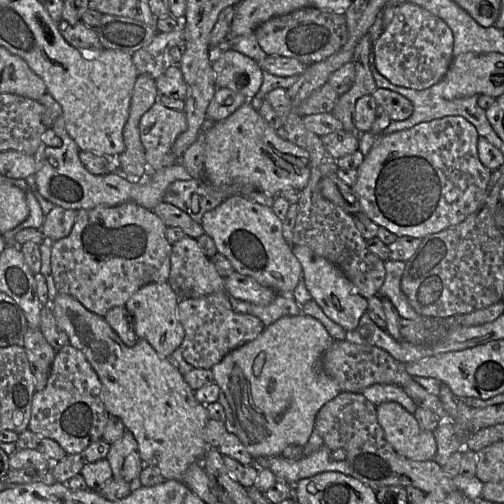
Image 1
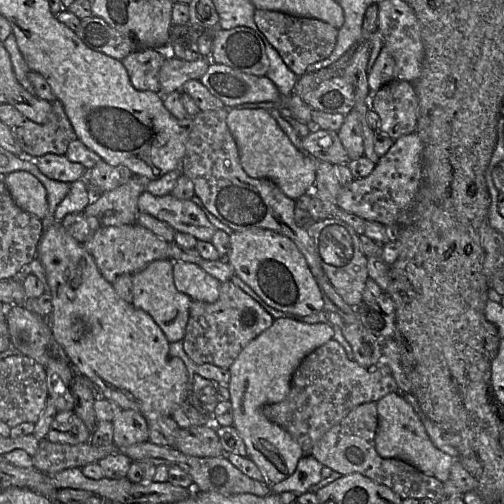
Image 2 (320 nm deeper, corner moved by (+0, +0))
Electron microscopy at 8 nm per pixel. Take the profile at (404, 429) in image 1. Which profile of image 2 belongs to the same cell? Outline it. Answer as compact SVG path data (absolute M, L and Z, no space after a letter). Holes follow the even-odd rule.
M392 392L376 402L378 428L375 438L377 453L384 458L396 458L408 462L424 474L435 477L443 484L450 478L454 458L439 450L430 440L418 414L404 399L401 392Z

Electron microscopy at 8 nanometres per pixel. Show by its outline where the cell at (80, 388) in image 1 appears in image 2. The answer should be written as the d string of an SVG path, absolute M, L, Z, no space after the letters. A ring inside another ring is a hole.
M60 411L53 419L46 439L53 443L76 445L89 442L91 434L74 411Z

